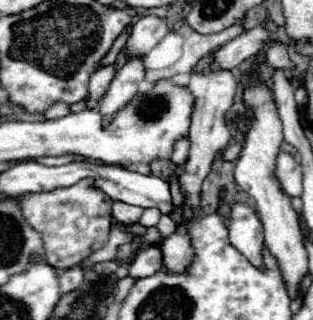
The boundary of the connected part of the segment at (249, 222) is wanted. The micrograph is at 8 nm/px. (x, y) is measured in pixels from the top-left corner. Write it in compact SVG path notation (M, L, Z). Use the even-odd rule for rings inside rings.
M235 204L227 216L229 241L255 268L263 268L263 226L249 206Z

